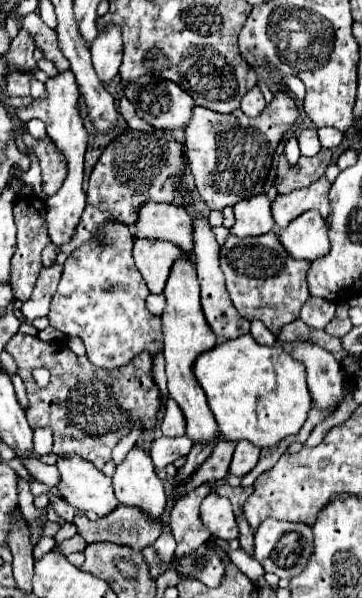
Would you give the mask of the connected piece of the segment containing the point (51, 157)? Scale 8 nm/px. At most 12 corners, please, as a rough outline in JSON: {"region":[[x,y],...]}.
{"region":[[49,138],[31,142],[39,156],[43,192],[53,196],[63,184],[67,168]]}

